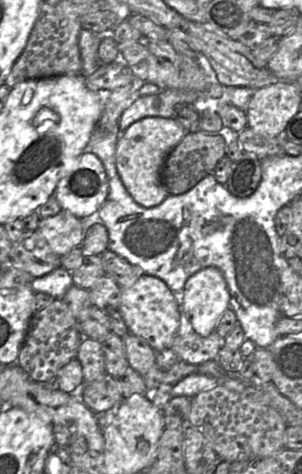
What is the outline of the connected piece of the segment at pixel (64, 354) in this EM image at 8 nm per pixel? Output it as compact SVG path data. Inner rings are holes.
M54 299L48 306L36 311L31 320L16 363L40 383L54 383L60 368L75 359L84 336L79 322L63 299Z

